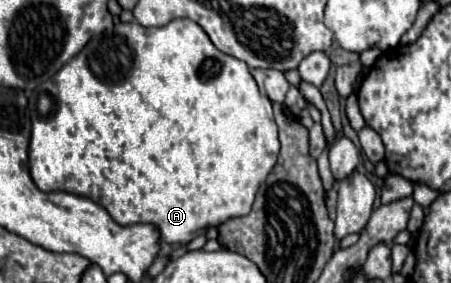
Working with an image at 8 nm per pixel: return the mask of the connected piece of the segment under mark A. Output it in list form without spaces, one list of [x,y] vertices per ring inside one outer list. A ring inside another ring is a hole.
[[[173,19],[163,27],[141,27],[139,23],[119,23],[115,31],[101,33],[93,37],[77,57],[73,57],[61,71],[33,89],[29,97],[31,109],[31,145],[29,145],[29,169],[35,185],[49,193],[49,191],[69,191],[73,195],[87,197],[97,205],[105,207],[109,215],[121,225],[133,223],[149,223],[159,231],[159,239],[163,243],[187,243],[195,235],[201,235],[209,227],[217,227],[227,219],[247,215],[255,201],[255,193],[259,185],[267,179],[269,171],[273,169],[279,157],[279,139],[277,139],[277,123],[272,102],[263,95],[249,67],[227,55],[221,53],[207,37],[207,33],[193,23],[191,19]]]

